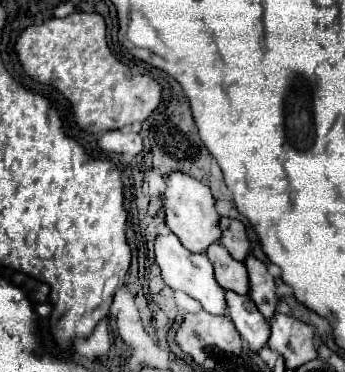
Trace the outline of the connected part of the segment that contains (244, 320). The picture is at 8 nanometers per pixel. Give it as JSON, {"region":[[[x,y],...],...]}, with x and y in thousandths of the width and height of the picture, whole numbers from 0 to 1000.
{"region":[[[652,782],[652,793],[658,836],[681,884],[693,890],[710,927],[745,949],[780,911],[780,874],[768,852],[745,836],[733,809],[716,804],[716,793],[687,793],[681,782]]]}

